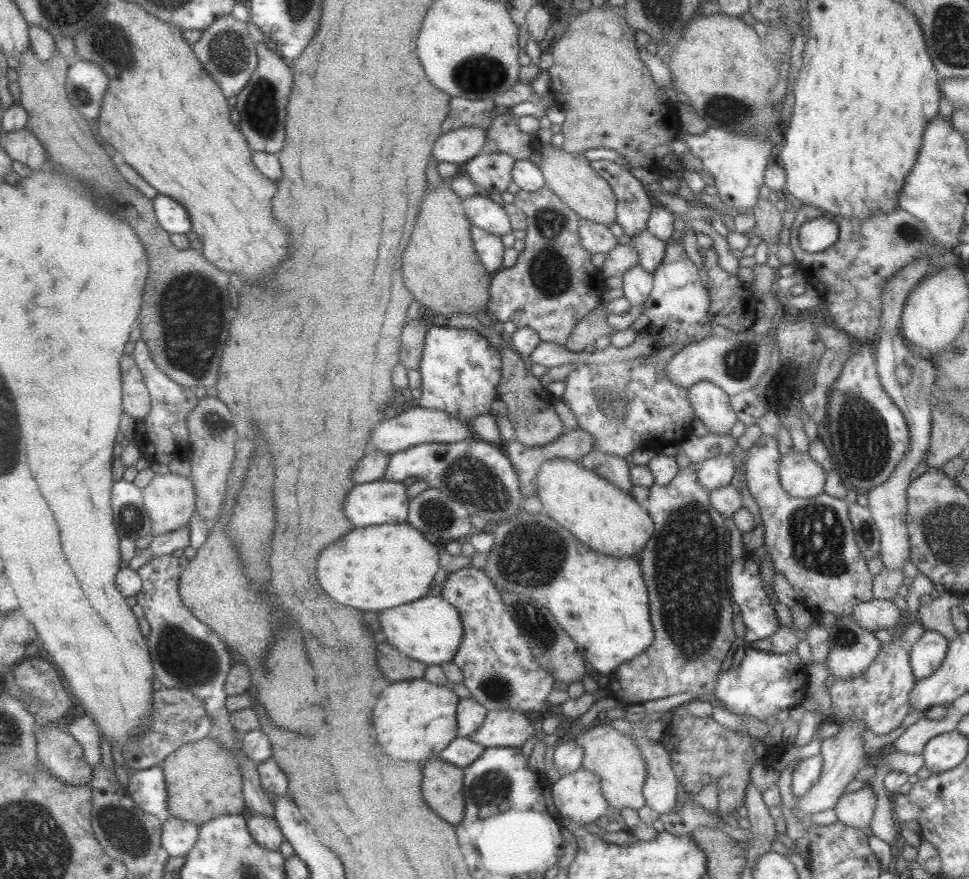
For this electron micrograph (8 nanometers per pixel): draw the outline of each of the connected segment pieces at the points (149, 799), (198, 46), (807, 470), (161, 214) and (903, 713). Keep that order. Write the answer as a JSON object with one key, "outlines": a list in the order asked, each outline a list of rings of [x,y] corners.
{"outlines":[[[[161,765],[135,771],[129,776],[127,790],[140,809],[162,820],[168,818],[168,791]]],[[[232,13],[217,18],[193,44],[196,58],[222,89],[226,99],[238,96],[258,68],[257,44],[251,37],[248,22],[236,19]]],[[[793,449],[779,460],[779,481],[792,497],[810,498],[824,493],[827,474],[808,451]]],[[[158,194],[153,200],[158,224],[170,235],[186,235],[192,229],[188,211],[169,196]]],[[[898,639],[882,644],[878,656],[860,676],[850,680],[834,680],[829,690],[831,696],[831,712],[828,721],[834,723],[842,720],[860,720],[866,730],[879,735],[887,735],[900,727],[910,710],[909,694],[914,688],[917,678],[913,675],[909,653],[900,648]]]]}

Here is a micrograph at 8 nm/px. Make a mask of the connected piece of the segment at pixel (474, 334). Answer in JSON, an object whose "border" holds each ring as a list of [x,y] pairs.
{"border":[[[434,324],[425,336],[419,366],[422,393],[416,403],[424,408],[446,412],[470,425],[477,416],[491,412],[492,403],[499,396],[502,363],[498,348],[476,329]]]}

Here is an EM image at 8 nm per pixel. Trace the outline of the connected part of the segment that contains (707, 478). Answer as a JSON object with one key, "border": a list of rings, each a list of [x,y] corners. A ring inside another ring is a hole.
{"border":[[[729,452],[729,454],[710,457],[699,464],[697,477],[699,483],[711,492],[730,485],[730,481],[734,478],[734,470],[734,461],[732,461],[731,452]]]}

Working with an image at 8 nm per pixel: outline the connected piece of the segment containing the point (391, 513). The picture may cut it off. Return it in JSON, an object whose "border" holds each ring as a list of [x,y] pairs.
{"border":[[[378,479],[356,484],[342,511],[354,526],[404,523],[409,517],[409,502],[404,483]]]}

